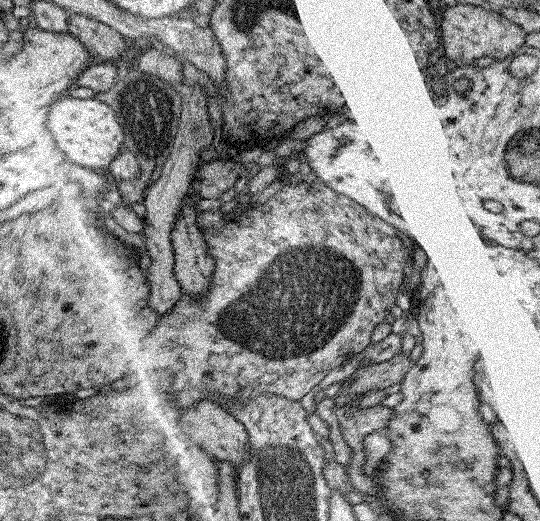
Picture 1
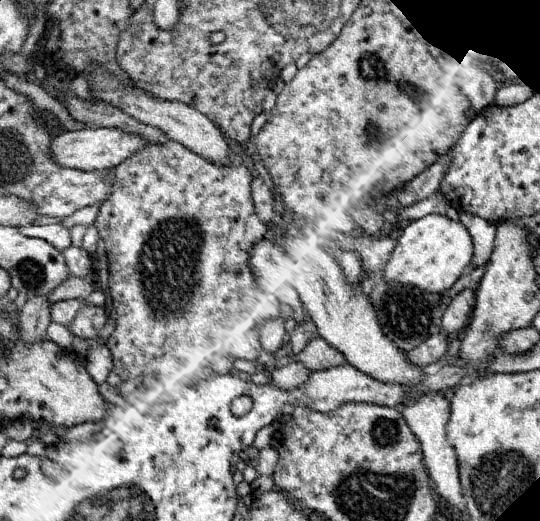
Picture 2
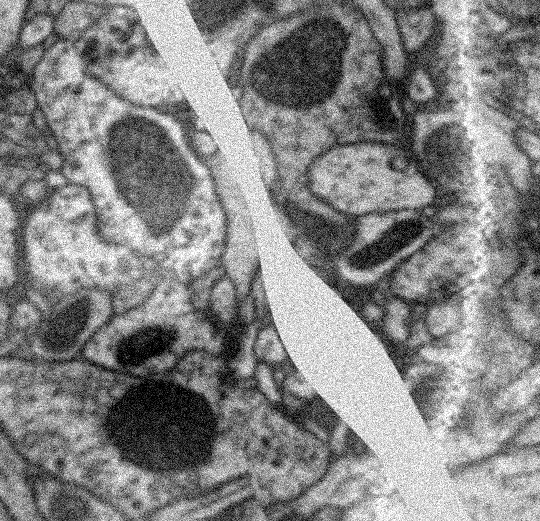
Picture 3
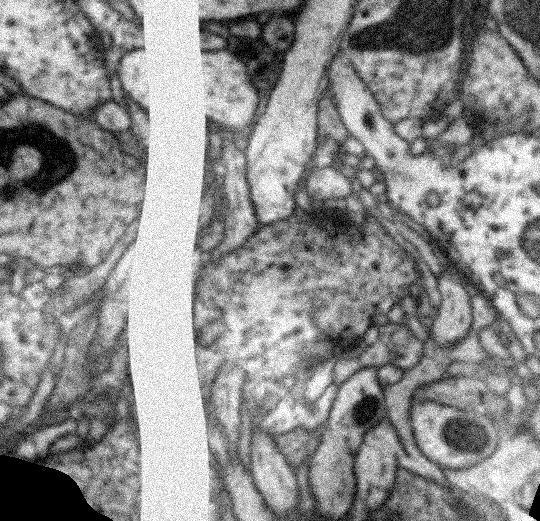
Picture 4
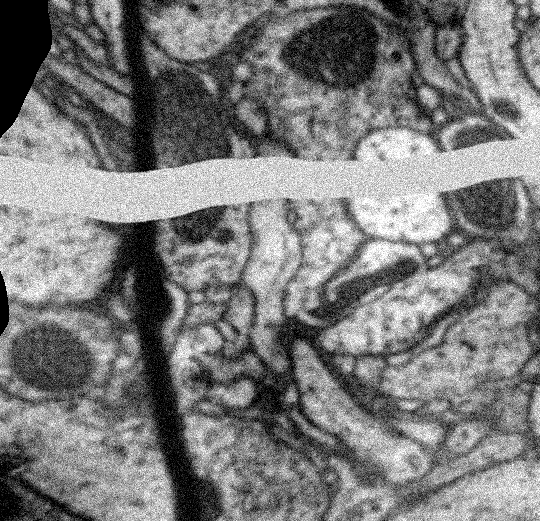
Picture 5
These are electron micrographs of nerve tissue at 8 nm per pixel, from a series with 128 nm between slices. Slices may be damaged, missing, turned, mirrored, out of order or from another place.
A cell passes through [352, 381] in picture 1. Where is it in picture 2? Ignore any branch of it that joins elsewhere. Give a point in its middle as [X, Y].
[35, 318]

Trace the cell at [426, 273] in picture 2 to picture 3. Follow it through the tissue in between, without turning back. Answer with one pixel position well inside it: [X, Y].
[368, 179]

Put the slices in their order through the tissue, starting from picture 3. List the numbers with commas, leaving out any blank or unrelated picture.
3, 5, 4, 2, 1

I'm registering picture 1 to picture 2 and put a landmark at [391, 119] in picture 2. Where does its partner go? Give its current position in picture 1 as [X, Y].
[9, 296]

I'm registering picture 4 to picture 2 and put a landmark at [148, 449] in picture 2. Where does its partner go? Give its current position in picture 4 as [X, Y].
[480, 246]

